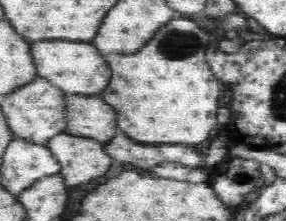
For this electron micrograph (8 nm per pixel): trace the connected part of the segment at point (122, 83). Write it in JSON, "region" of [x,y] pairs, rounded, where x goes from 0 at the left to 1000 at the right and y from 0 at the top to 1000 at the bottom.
{"region":[[[598,81],[577,113],[563,113],[535,167],[465,249],[381,249],[367,258],[381,312],[388,312],[388,357],[374,394],[353,412],[353,439],[402,484],[409,520],[409,575],[437,593],[451,620],[500,638],[500,647],[619,647],[640,656],[685,656],[745,629],[759,593],[755,498],[759,475],[773,475],[766,430],[783,430],[766,412],[780,394],[766,376],[748,330],[731,321],[717,285],[717,195],[689,167],[703,140],[689,104],[661,86]]]}

